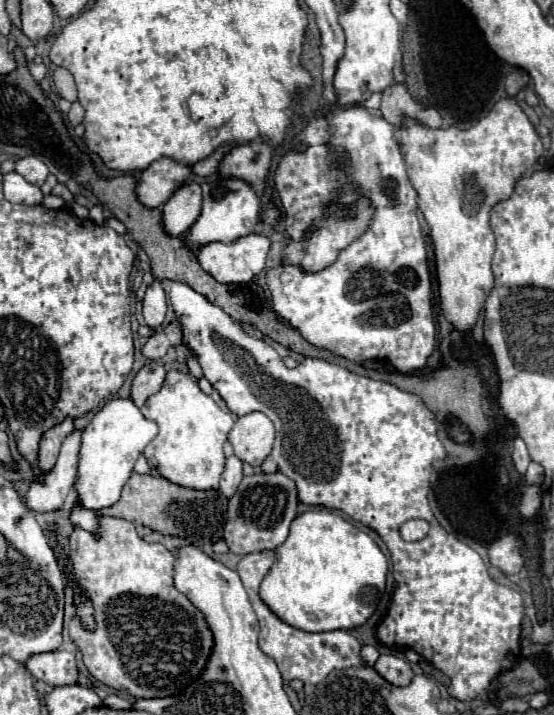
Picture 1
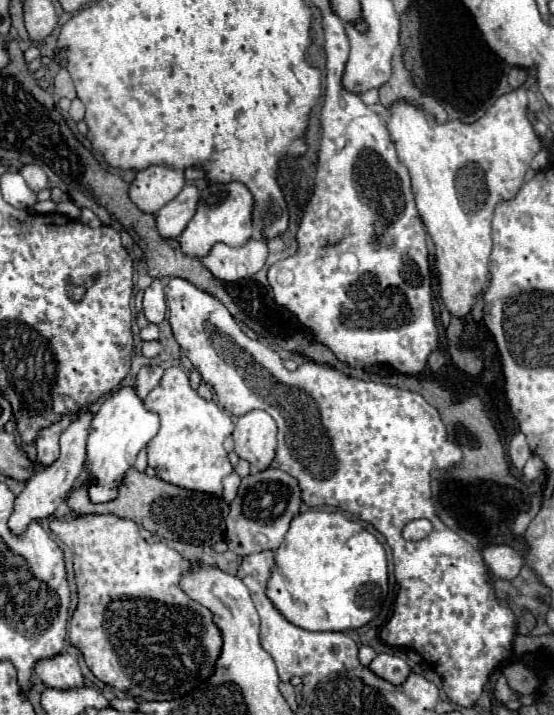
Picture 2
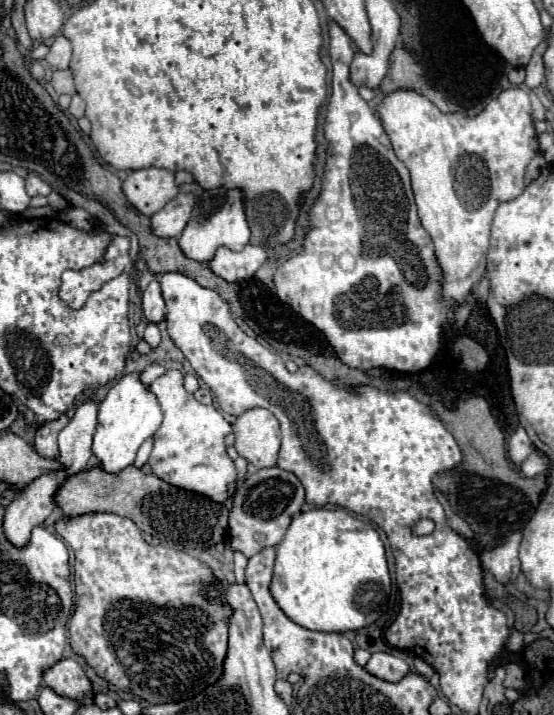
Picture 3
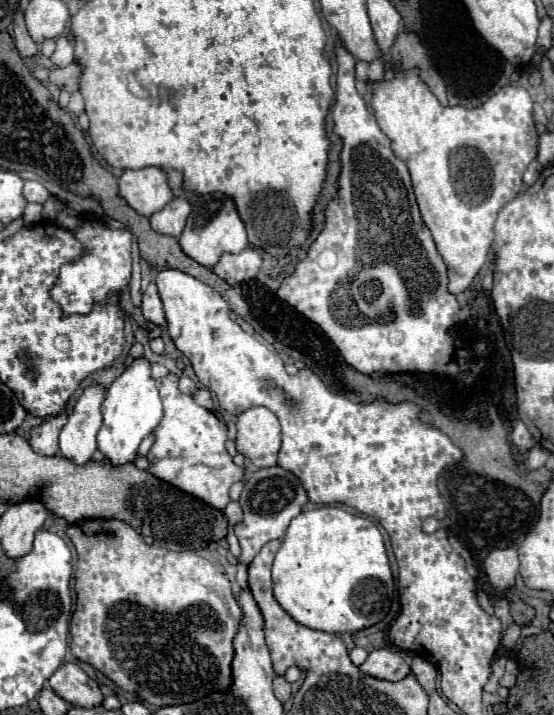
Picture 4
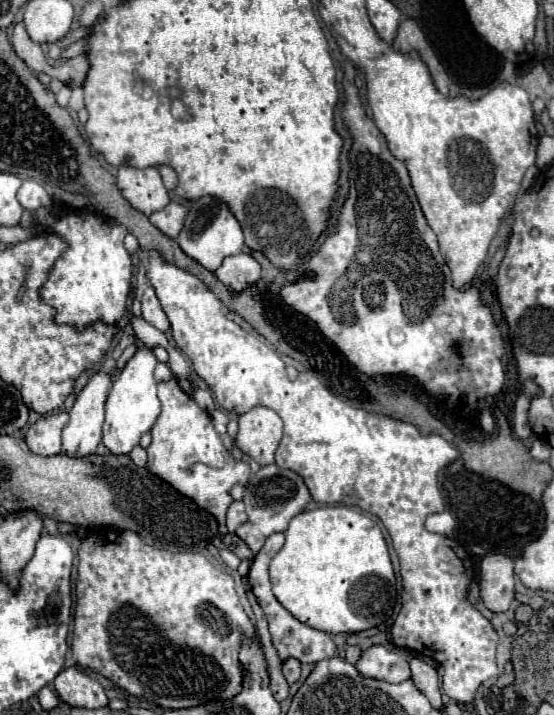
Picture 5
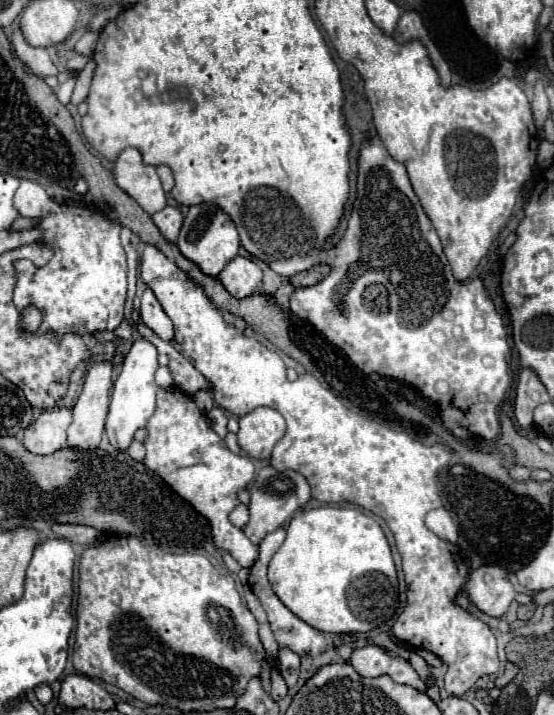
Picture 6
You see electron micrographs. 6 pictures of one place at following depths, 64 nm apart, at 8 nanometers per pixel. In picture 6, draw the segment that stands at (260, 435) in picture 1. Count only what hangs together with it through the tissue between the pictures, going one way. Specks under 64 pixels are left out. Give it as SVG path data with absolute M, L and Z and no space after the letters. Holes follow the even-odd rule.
M256 408L240 418L238 444L240 448L258 460L270 460L274 444L284 436L286 424L280 412L272 408Z

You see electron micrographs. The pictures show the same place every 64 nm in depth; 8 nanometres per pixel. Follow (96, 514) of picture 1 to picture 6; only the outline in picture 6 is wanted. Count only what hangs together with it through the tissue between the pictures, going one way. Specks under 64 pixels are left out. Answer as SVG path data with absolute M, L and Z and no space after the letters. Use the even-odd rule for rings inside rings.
M138 338L130 352L124 358L124 366L122 372L118 374L114 386L112 386L112 394L110 394L110 410L108 410L108 418L106 418L106 436L108 442L118 448L118 450L126 450L130 446L130 442L134 440L134 434L138 428L144 428L148 424L148 420L152 418L152 414L156 412L156 382L154 382L154 372L158 368L158 352L156 348L144 340Z

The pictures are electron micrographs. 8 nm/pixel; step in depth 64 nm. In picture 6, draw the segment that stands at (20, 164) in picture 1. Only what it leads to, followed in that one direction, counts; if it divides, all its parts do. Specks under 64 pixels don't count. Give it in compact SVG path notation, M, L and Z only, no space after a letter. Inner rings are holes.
M22 180L16 190L14 204L20 216L42 218L42 242L54 248L52 260L44 268L36 268L30 260L18 260L18 284L14 304L18 310L34 304L44 310L44 322L38 334L46 330L62 336L64 332L90 334L114 330L124 320L126 302L126 252L120 244L120 226L104 214L88 206L56 204L46 190L34 180Z

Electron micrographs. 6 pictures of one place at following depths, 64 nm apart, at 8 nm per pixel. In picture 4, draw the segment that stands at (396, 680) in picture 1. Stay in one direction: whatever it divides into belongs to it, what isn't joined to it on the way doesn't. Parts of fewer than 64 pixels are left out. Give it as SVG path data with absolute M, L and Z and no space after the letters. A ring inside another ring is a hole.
M386 648L372 650L366 662L360 666L360 670L368 676L388 680L388 682L398 682L410 674L410 666L398 654Z

